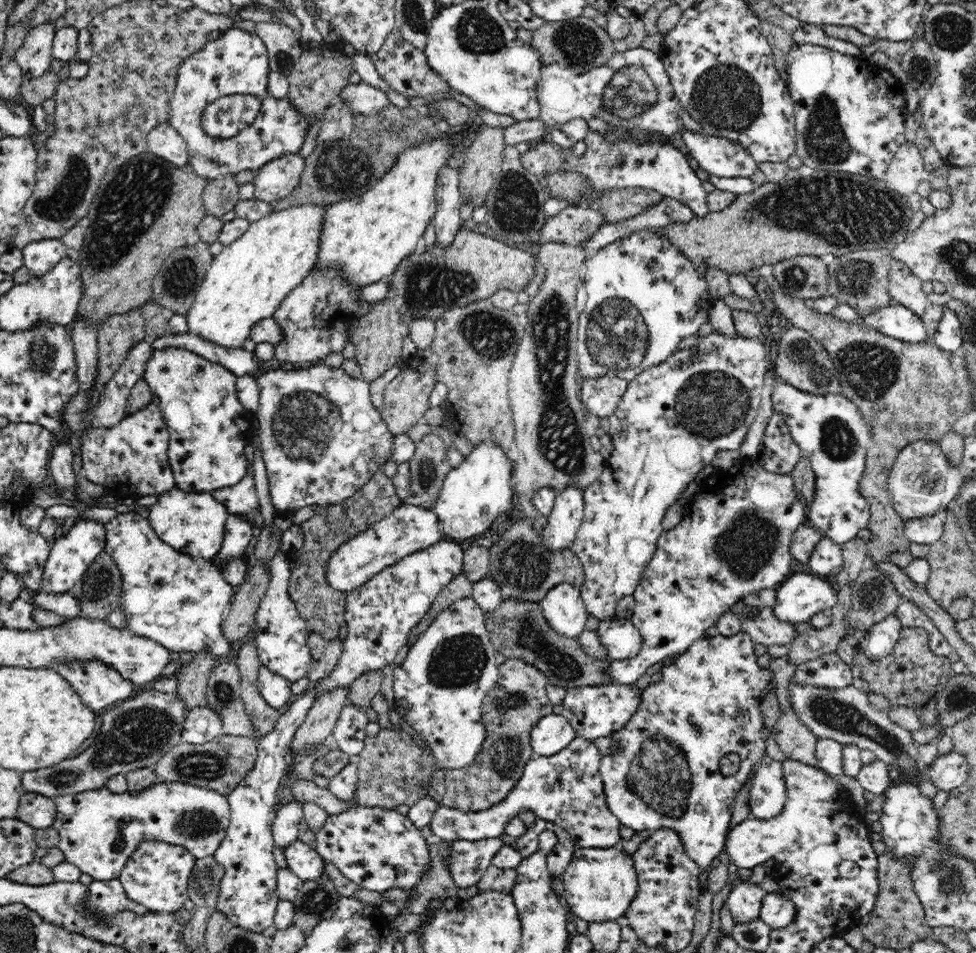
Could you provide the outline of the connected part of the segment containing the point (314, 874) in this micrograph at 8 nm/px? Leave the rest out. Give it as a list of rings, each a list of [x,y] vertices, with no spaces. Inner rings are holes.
[[[296,840],[293,844],[288,844],[288,848],[283,850],[288,868],[302,881],[314,881],[323,876],[323,858],[306,843]]]

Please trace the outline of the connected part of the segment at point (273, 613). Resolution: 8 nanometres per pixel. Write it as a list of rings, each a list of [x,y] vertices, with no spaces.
[[[279,550],[269,564],[269,586],[257,610],[258,628],[253,640],[257,644],[257,656],[262,666],[266,666],[271,672],[280,674],[291,682],[296,682],[307,676],[313,659],[307,643],[309,635],[305,621],[300,618],[299,610],[289,594],[291,572],[286,556]]]

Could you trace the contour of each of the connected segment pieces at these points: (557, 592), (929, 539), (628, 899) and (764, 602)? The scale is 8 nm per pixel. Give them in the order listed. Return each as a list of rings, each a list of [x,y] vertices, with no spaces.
[[[570,584],[557,585],[538,604],[542,608],[548,625],[557,634],[575,639],[585,631],[589,614],[578,587]]]
[[[946,512],[924,518],[912,518],[903,522],[903,532],[910,542],[916,544],[934,544],[944,534]]]
[[[577,846],[562,882],[572,912],[586,922],[622,921],[638,892],[638,874],[630,854],[610,848]]]
[[[764,588],[762,592],[746,596],[742,600],[738,600],[732,606],[732,613],[738,617],[741,623],[741,631],[746,632],[755,644],[783,644],[790,646],[790,642],[794,641],[796,636],[796,628],[794,625],[778,621],[774,615],[774,607],[776,606],[776,588]]]

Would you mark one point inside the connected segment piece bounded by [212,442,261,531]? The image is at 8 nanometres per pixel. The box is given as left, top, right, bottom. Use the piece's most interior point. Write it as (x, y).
(240, 499)

